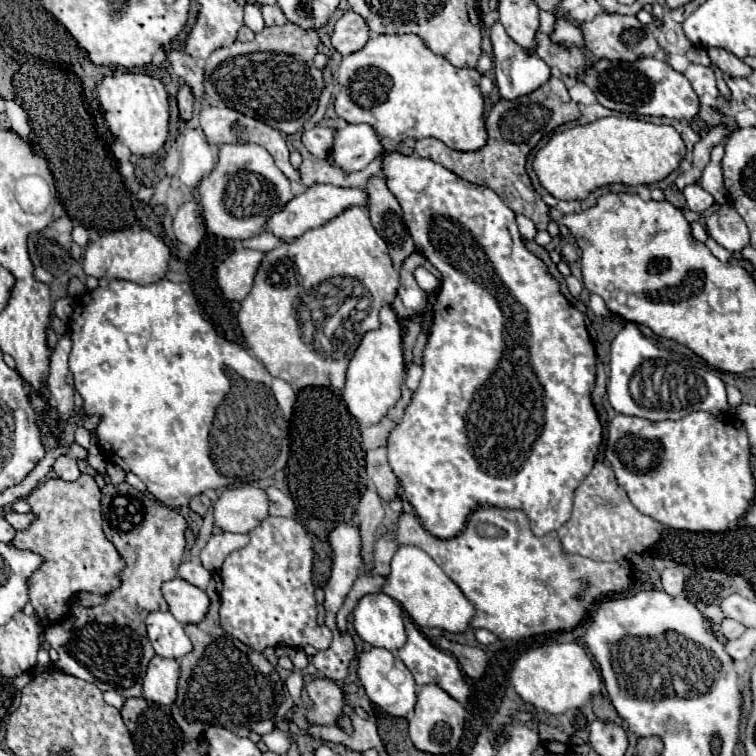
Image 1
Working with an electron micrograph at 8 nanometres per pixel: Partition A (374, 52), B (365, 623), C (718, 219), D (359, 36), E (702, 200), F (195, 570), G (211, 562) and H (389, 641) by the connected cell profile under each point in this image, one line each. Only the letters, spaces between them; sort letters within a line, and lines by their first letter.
A
B H
C
D
E
F
G

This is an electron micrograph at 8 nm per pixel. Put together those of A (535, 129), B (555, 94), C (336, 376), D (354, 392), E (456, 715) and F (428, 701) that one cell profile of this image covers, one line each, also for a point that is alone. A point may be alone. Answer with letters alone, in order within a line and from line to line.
A B
C
D
E F

